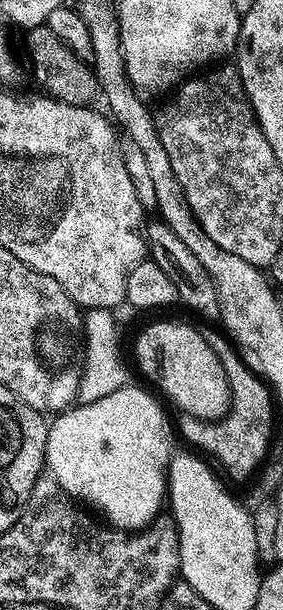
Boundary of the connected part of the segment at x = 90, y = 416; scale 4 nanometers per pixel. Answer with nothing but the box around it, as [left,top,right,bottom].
[45,383,175,531]

